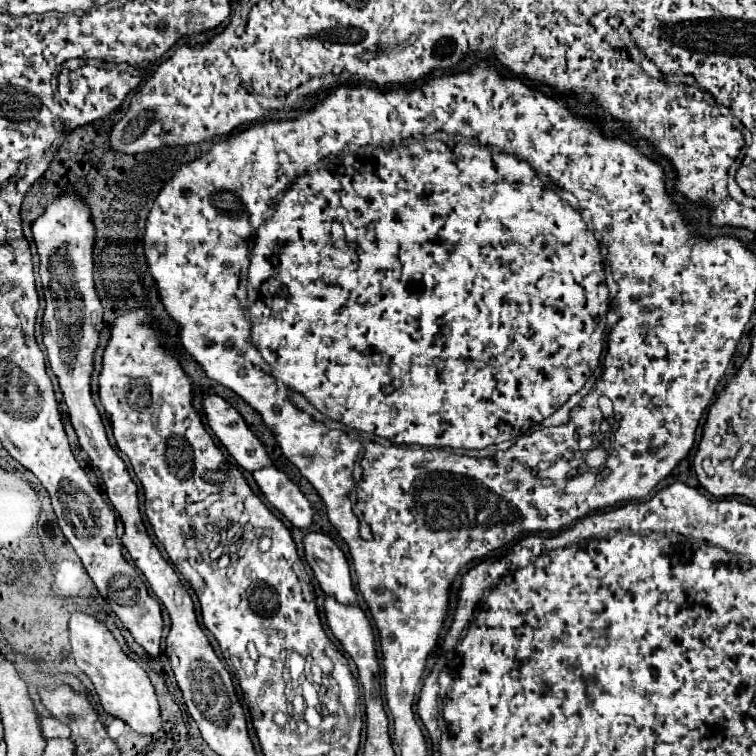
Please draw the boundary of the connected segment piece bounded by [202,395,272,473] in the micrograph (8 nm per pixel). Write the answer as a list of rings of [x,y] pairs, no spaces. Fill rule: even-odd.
[[[204,395],[202,411],[206,415],[208,427],[240,467],[252,473],[272,463],[264,445],[248,429],[242,415],[234,407],[230,407],[228,401],[218,395]]]

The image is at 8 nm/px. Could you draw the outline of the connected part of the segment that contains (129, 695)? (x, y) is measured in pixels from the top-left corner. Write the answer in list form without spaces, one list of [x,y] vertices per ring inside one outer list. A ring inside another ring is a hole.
[[[74,613],[70,617],[70,643],[76,665],[90,677],[100,705],[108,715],[122,719],[140,735],[154,735],[162,729],[158,699],[146,671],[122,651],[104,623],[96,621],[90,615]]]

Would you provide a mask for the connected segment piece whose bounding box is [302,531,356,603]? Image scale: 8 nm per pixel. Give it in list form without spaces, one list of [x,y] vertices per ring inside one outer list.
[[[308,531],[302,539],[304,557],[314,571],[326,595],[336,597],[340,603],[356,603],[356,593],[350,579],[350,567],[338,545],[320,531]]]

